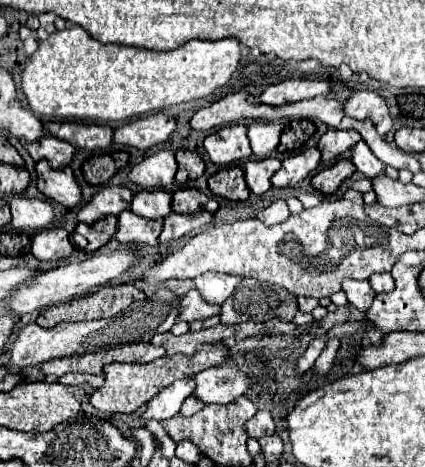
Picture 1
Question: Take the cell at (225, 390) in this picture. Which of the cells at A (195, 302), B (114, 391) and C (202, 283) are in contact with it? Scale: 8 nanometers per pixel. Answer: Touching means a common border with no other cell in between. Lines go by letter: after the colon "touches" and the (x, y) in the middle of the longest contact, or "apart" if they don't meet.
A: apart
B: touches (209, 367)
C: apart

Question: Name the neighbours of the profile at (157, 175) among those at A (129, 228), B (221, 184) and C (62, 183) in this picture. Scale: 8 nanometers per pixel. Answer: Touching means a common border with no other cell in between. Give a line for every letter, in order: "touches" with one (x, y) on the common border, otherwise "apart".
A: apart
B: apart
C: apart

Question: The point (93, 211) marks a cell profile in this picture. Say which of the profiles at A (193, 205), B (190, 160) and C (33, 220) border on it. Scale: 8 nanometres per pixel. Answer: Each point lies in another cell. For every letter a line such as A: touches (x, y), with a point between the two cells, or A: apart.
A: apart
B: apart
C: apart

